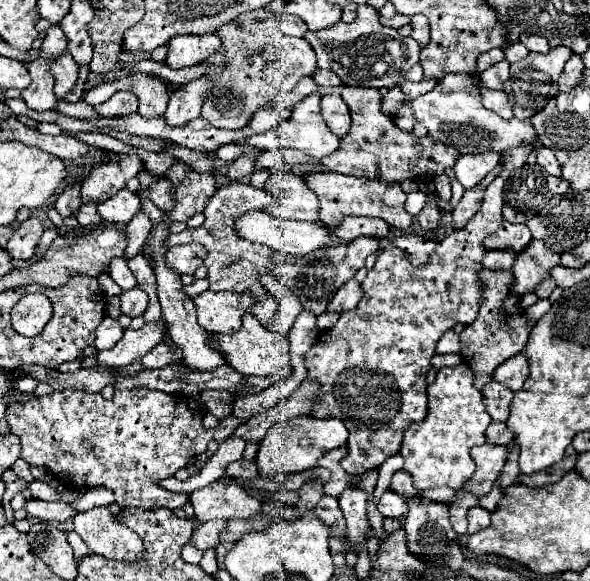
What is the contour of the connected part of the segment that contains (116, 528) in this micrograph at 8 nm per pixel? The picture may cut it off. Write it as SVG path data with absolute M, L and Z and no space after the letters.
M92 508L88 512L80 512L74 518L74 532L84 538L84 542L100 556L110 558L110 560L138 560L144 552L142 540L138 534L134 534L126 524L114 518L114 514L108 508Z

